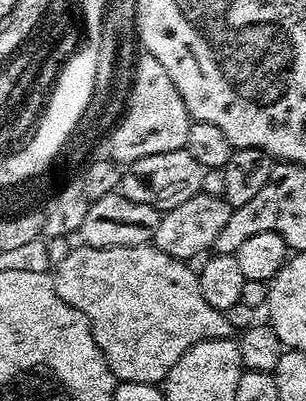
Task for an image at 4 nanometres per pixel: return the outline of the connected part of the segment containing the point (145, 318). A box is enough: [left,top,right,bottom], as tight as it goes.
[53,245,233,384]

